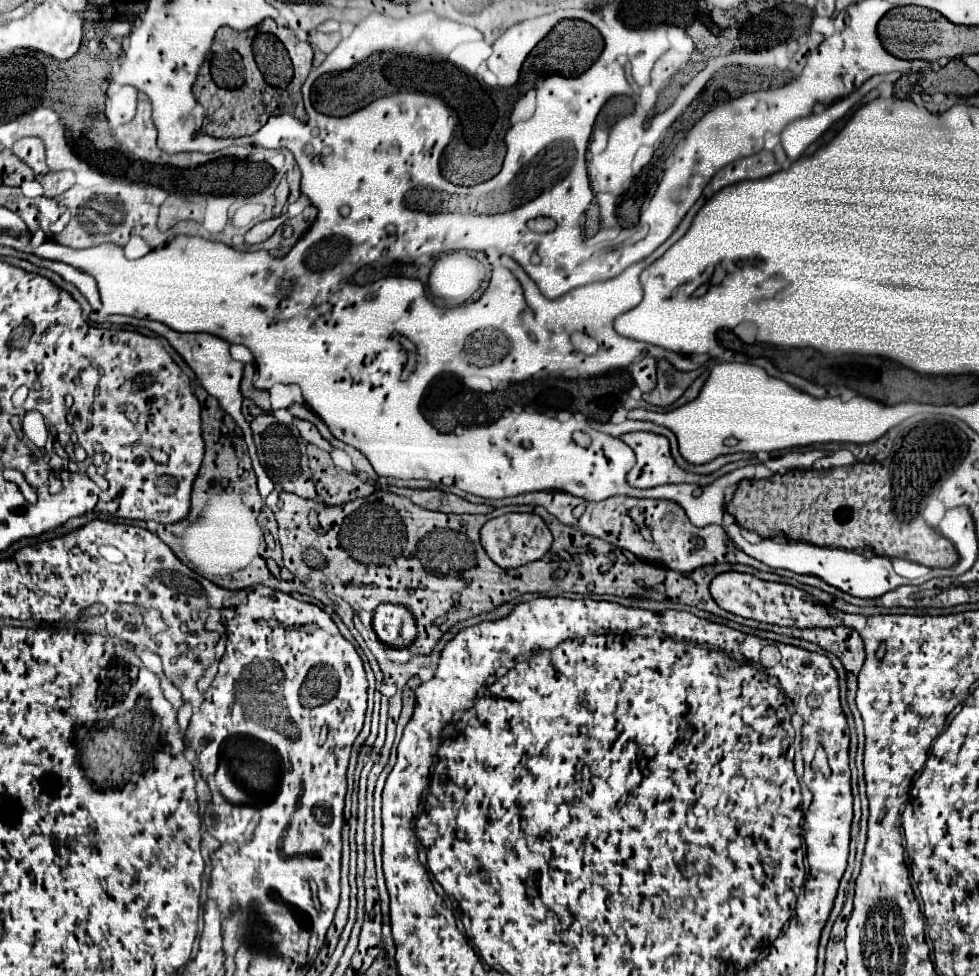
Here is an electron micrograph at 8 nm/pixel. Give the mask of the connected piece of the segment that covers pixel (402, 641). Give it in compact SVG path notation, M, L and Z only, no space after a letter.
M380 604L374 610L372 628L378 640L392 648L406 648L418 636L416 620L412 612L402 604Z

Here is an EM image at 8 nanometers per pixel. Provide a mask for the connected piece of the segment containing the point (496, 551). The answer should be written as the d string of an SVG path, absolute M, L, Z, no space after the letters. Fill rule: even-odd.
M504 514L488 520L480 530L480 544L494 564L500 568L520 568L528 562L540 560L552 546L552 534L544 520L536 514Z

